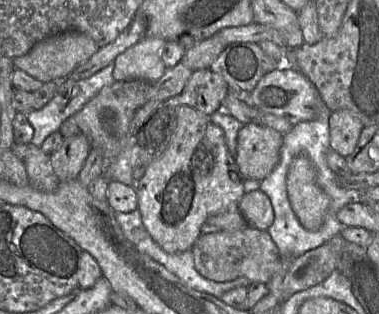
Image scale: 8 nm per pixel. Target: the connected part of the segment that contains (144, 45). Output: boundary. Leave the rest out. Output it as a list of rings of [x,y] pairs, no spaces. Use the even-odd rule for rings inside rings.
[[[145,37],[119,54],[113,62],[114,80],[140,79],[151,83],[158,81],[167,70],[162,60],[166,42],[159,37]]]

